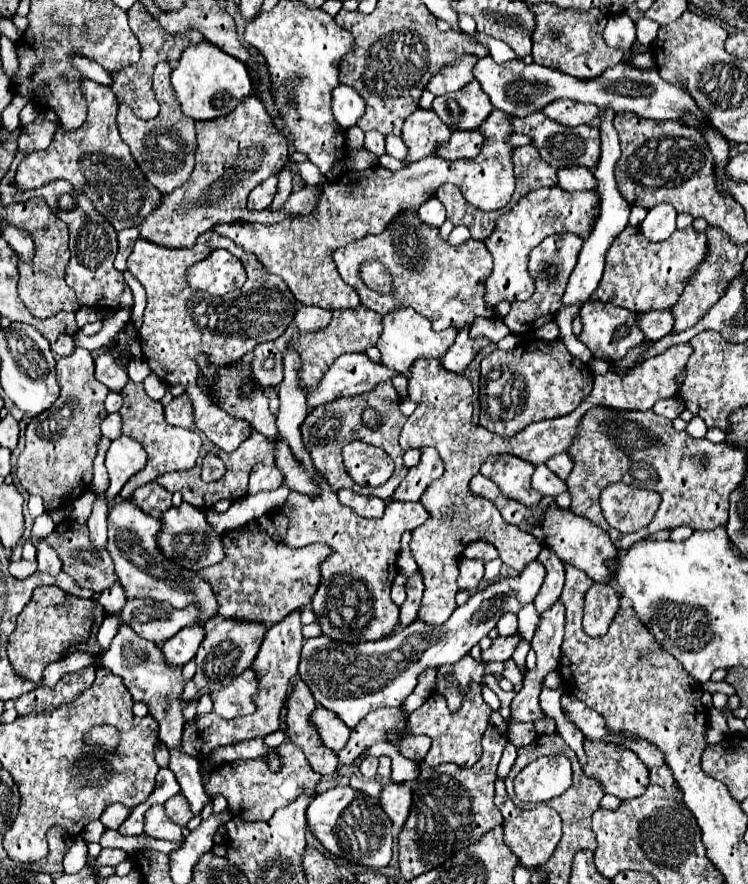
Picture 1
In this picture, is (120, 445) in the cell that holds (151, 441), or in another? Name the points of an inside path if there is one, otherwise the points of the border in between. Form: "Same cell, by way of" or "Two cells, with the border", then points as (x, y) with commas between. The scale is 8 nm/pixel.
Two cells, with the border (119, 495), (121, 488), (127, 483), (127, 480), (137, 474), (139, 470), (142, 470), (148, 460), (148, 454), (143, 446), (130, 436), (123, 435)

